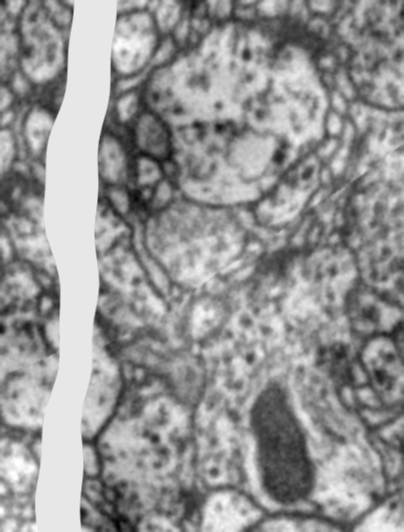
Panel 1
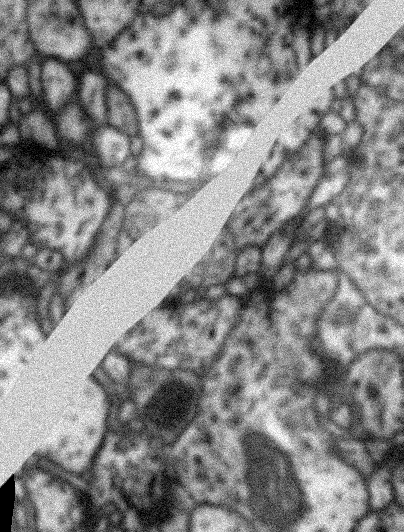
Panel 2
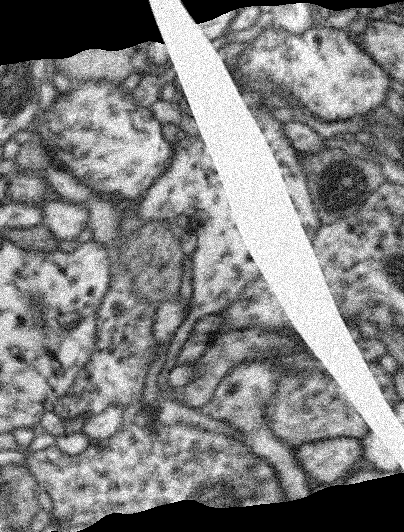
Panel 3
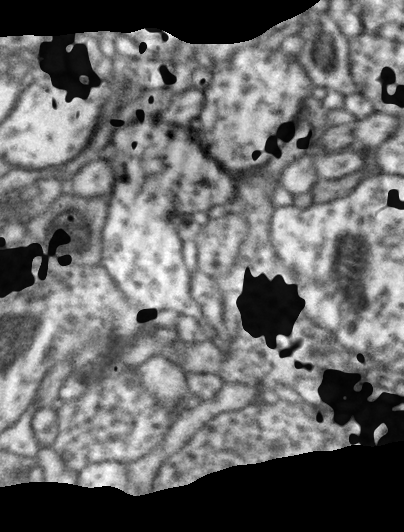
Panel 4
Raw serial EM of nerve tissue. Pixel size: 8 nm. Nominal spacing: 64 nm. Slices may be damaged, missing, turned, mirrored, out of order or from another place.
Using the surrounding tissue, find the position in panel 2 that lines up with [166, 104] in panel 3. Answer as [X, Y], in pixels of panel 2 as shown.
[22, 261]

